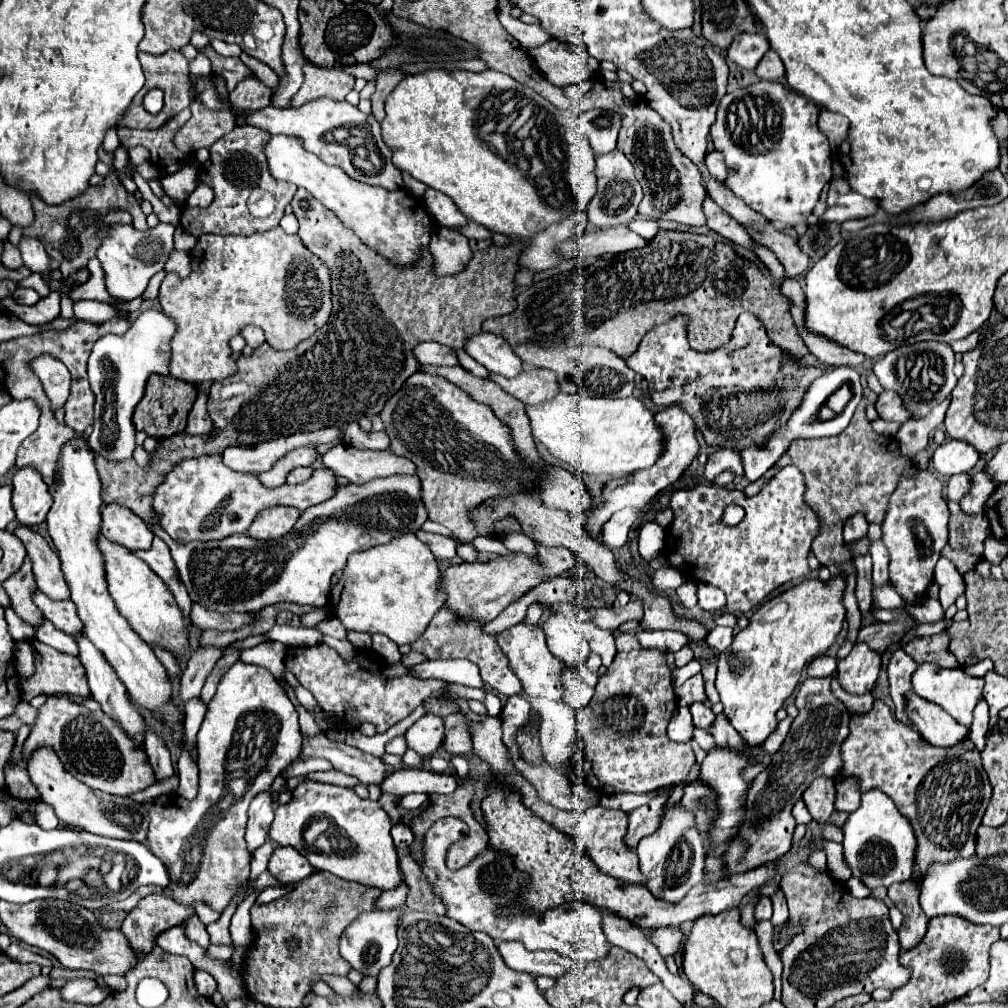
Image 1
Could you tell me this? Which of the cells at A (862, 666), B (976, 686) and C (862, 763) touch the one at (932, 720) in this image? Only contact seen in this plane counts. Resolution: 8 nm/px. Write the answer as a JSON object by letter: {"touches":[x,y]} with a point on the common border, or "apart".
{"A":"apart","B":{"touches":[942,708]},"C":{"touches":[933,744]}}

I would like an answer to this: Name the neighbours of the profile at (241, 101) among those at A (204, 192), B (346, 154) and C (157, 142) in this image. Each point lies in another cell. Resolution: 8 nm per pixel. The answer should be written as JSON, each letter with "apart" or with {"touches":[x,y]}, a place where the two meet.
{"A":"apart","B":{"touches":[252,112]},"C":"apart"}

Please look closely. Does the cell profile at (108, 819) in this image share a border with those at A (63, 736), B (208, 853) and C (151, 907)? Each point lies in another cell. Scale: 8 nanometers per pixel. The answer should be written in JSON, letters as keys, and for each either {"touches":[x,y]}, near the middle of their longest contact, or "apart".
{"A":{"touches":[66,770]},"B":{"touches":[149,822]},"C":"apart"}

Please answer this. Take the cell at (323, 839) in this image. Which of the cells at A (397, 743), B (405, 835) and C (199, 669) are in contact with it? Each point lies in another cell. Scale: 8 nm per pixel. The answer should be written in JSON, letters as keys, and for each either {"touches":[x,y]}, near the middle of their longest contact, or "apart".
{"A":"apart","B":{"touches":[392,836]},"C":"apart"}

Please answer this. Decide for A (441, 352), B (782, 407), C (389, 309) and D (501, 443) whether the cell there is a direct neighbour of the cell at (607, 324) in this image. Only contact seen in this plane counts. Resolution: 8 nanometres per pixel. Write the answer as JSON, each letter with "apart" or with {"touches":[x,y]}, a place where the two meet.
{"A":"apart","B":{"touches":[723,344]},"C":{"touches":[500,315]},"D":"apart"}

